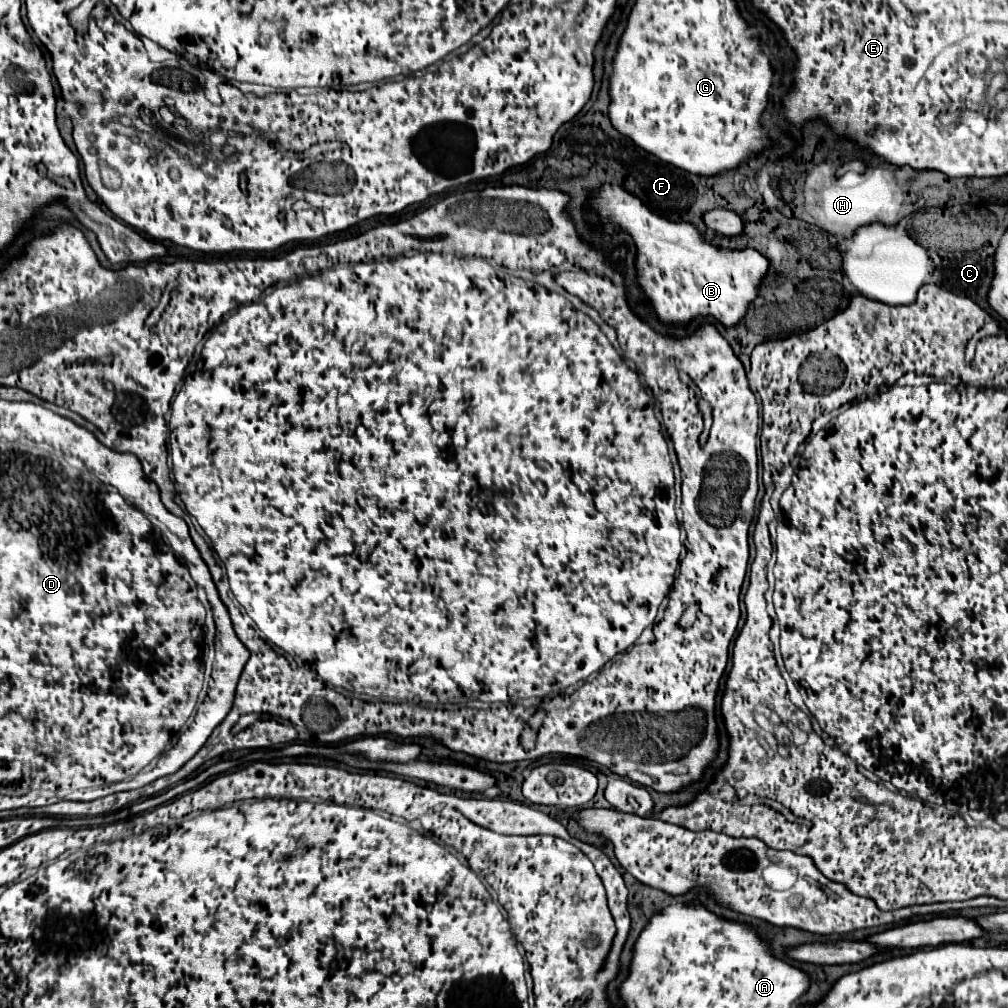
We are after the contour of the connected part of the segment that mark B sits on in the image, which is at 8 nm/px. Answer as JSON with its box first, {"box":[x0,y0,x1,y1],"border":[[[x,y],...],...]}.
{"box":[588,185,770,327],"border":[[[602,185],[600,189],[596,189],[594,195],[588,199],[588,207],[594,207],[600,213],[606,233],[624,231],[634,239],[636,249],[638,249],[638,259],[636,259],[638,283],[640,283],[640,289],[644,291],[644,295],[650,297],[662,323],[686,325],[692,317],[710,313],[722,325],[730,327],[730,325],[736,325],[746,315],[746,309],[748,309],[750,301],[756,297],[758,285],[770,265],[764,255],[760,255],[754,249],[744,249],[744,251],[718,249],[718,247],[706,243],[694,225],[672,223],[672,221],[652,213],[646,205],[642,205],[642,201],[638,201],[638,197],[634,197],[632,193],[628,193],[626,189],[622,189],[618,185]]]}

